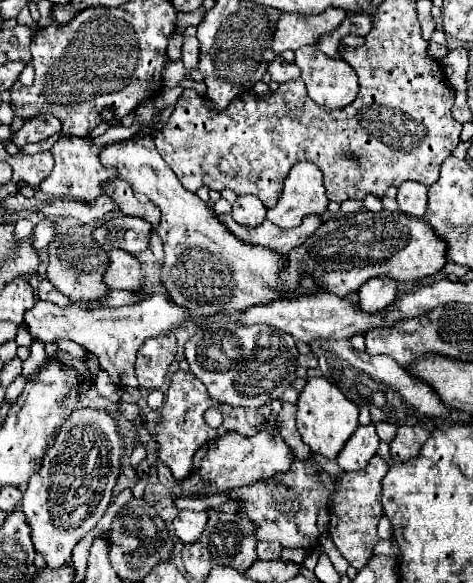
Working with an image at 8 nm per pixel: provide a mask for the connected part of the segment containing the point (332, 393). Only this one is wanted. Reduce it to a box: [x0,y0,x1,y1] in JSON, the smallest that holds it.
[295,377,359,459]

